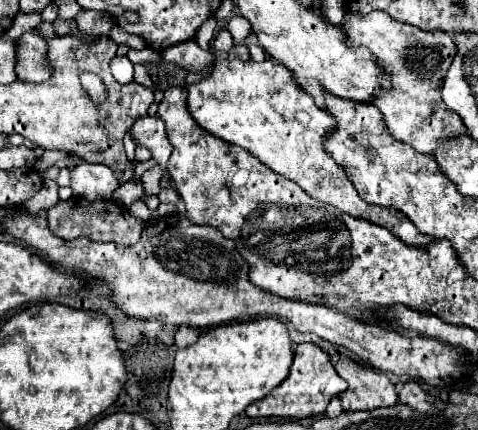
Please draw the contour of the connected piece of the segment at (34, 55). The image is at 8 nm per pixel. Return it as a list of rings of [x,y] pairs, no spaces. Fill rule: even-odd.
[[[36,30],[22,34],[16,48],[16,74],[24,82],[46,82],[52,70],[46,60],[46,40]]]

